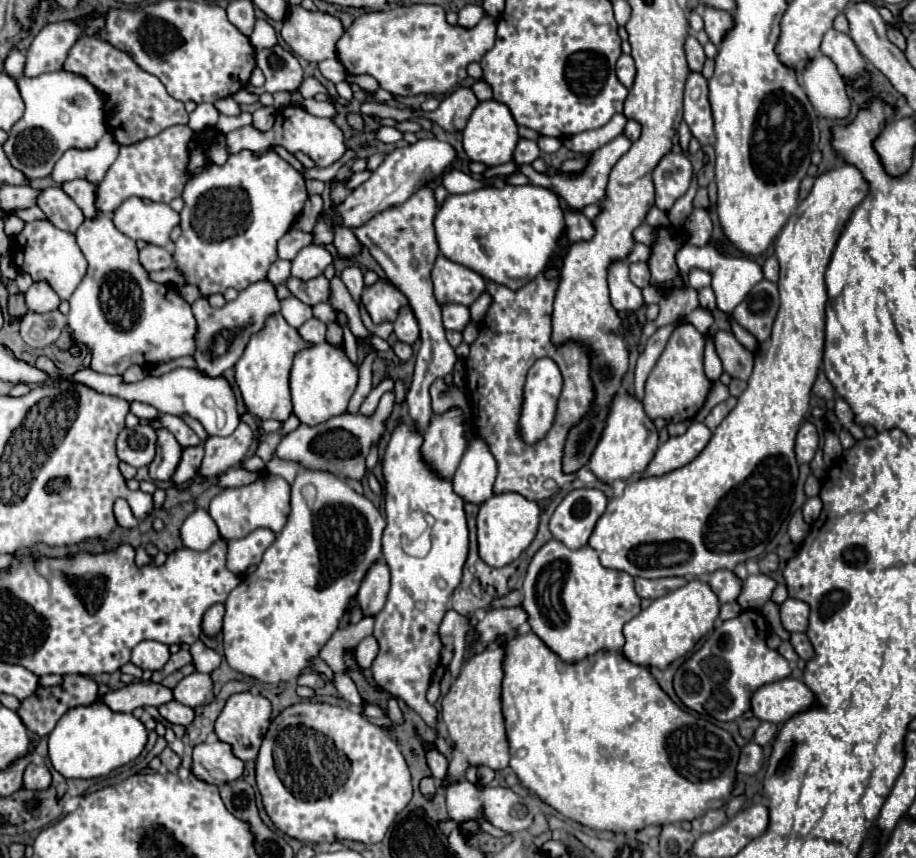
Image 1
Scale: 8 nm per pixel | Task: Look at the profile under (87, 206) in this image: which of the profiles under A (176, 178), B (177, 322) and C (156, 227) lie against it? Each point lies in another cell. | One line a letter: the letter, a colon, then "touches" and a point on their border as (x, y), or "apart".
A: touches (95, 198)
B: touches (92, 216)
C: apart

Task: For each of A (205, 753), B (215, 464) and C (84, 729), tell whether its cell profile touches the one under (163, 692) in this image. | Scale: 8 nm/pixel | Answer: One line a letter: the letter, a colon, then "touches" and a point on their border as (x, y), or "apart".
A: apart
B: apart
C: touches (113, 709)

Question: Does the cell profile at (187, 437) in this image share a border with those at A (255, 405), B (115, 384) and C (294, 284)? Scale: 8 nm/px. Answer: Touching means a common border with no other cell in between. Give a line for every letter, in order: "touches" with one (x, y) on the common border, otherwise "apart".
A: apart
B: touches (169, 413)
C: apart

